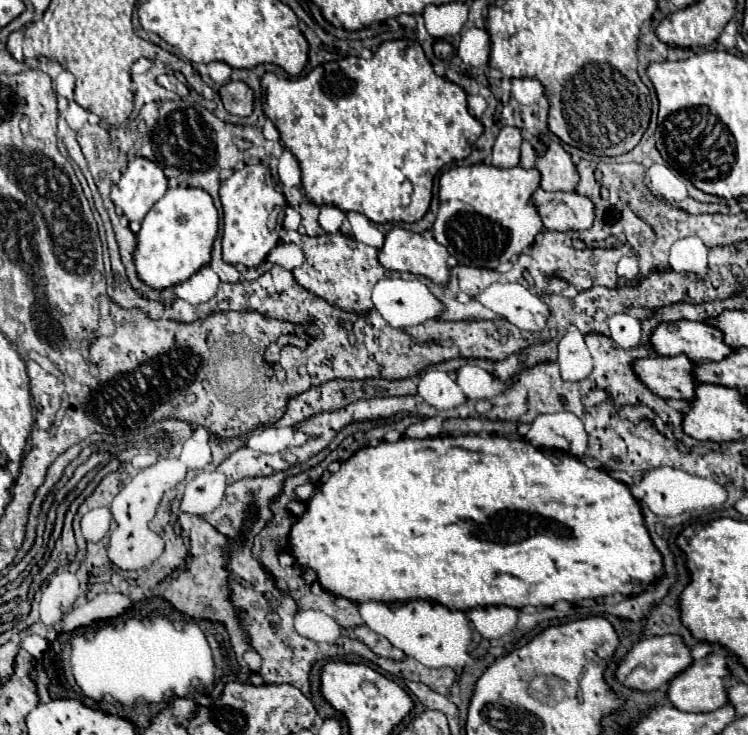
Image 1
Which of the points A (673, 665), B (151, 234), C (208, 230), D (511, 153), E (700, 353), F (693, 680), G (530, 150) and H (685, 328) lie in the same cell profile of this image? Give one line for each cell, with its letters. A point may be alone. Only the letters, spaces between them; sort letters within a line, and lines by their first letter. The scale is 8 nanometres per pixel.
A
B C
D
E H
F
G

